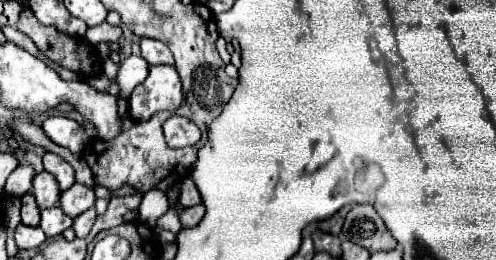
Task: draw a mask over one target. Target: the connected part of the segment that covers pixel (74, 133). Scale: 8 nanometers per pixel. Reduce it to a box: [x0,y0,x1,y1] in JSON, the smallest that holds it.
[43,117,87,153]

